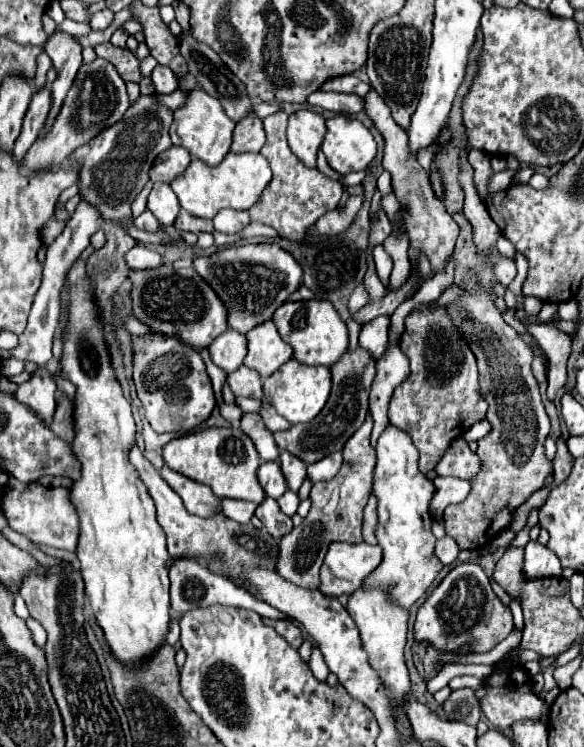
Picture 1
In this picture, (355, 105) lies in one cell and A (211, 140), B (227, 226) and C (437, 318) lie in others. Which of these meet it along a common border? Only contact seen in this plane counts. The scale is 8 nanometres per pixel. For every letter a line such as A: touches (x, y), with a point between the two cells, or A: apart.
A: apart
B: apart
C: apart

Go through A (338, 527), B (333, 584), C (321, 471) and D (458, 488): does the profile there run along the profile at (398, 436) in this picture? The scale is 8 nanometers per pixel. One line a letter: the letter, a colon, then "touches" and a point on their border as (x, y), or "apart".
A: touches (373, 470)
B: touches (377, 566)
C: apart
D: touches (430, 500)

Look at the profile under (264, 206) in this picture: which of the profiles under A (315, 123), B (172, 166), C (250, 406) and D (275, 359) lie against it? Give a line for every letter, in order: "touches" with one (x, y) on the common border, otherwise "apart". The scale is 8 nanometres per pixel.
A: touches (291, 150)
B: apart
C: apart
D: apart

